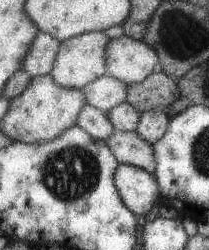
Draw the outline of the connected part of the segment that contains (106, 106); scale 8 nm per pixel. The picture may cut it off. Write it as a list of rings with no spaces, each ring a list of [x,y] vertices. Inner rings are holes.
[[[107,74],[84,88],[88,102],[94,107],[110,113],[128,97],[128,84]]]

